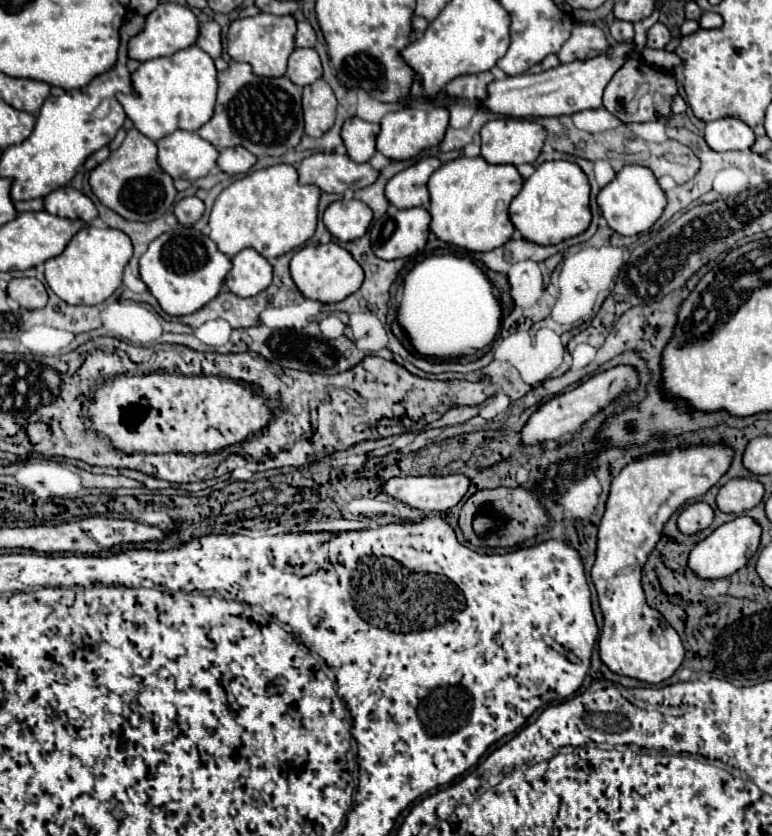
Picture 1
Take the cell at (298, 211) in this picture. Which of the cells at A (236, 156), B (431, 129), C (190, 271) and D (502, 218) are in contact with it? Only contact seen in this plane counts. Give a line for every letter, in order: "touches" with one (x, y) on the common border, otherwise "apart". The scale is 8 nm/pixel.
A: touches (243, 174)
B: apart
C: touches (217, 246)
D: apart

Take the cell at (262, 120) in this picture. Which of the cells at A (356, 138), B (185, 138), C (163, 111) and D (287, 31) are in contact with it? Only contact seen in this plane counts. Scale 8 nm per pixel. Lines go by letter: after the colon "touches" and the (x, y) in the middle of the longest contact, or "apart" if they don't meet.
A: apart
B: touches (208, 140)
C: touches (214, 106)
D: touches (254, 72)

